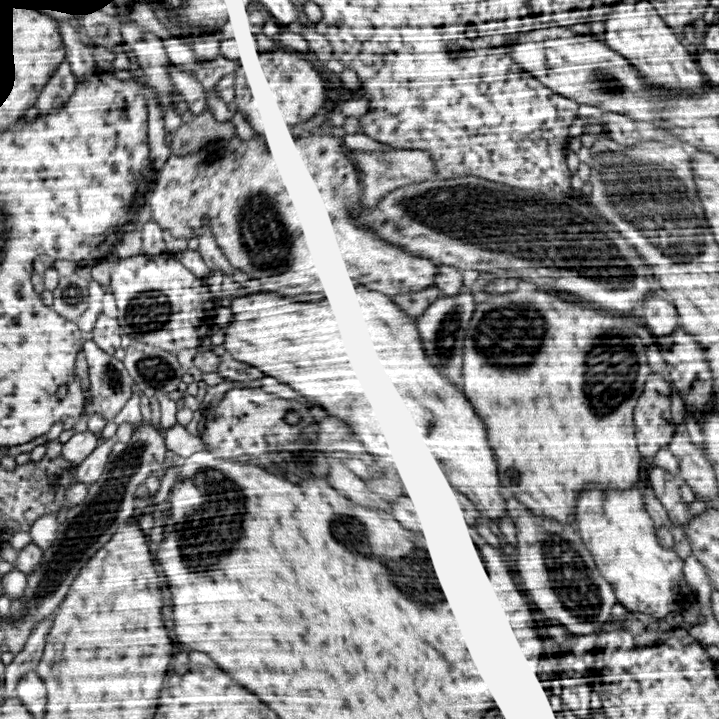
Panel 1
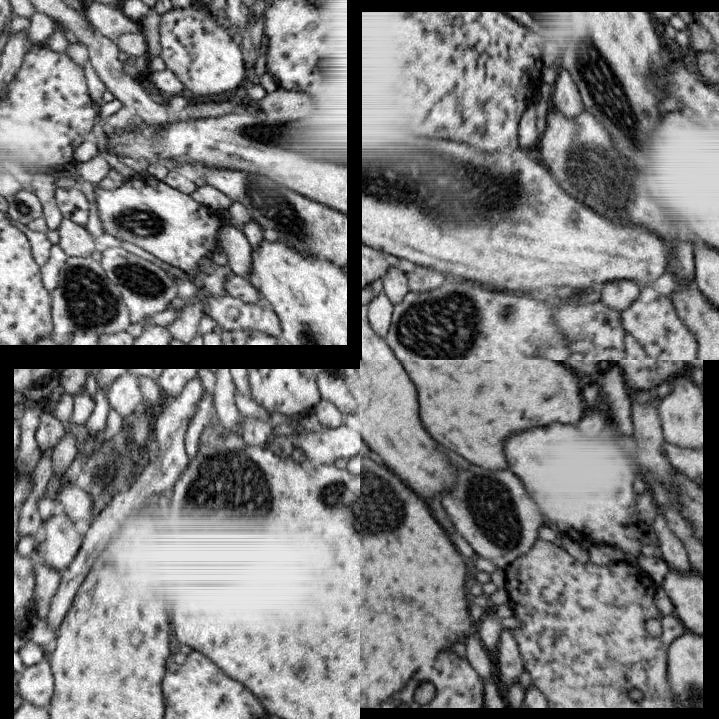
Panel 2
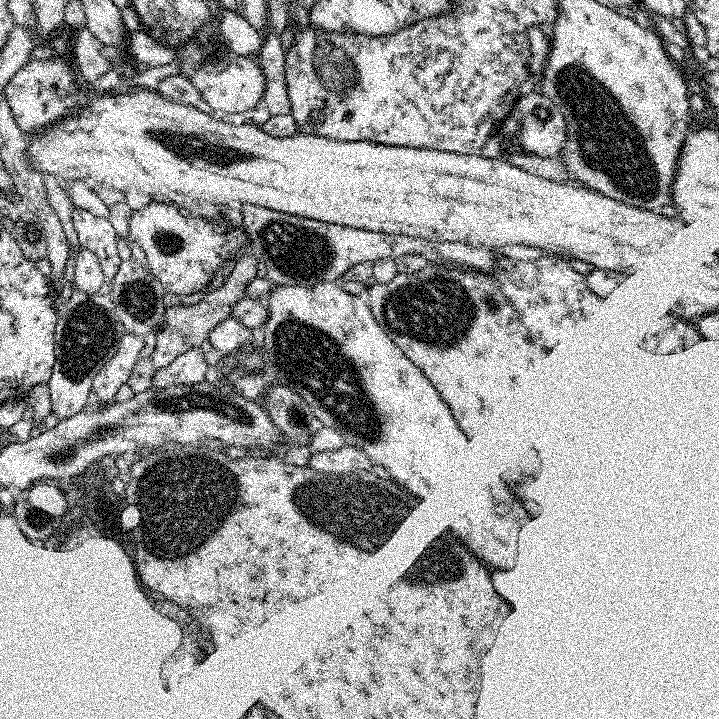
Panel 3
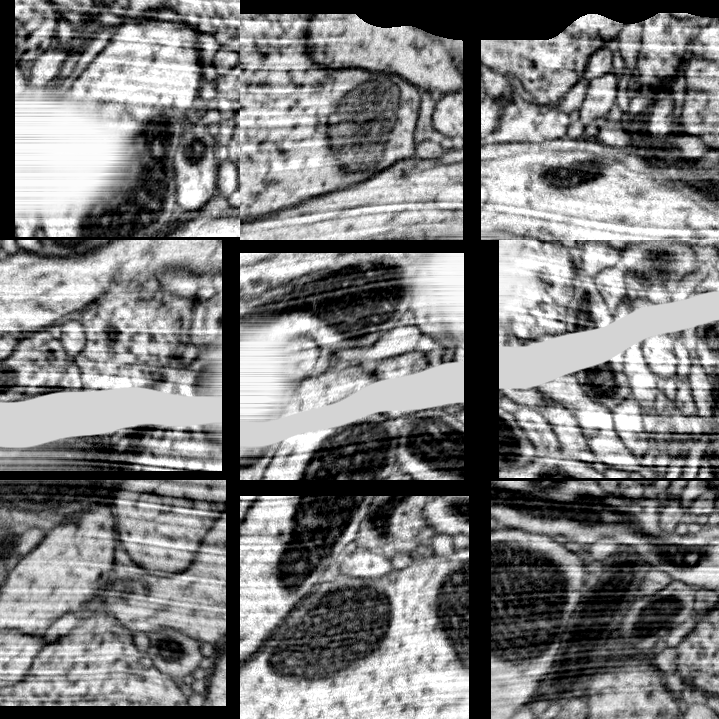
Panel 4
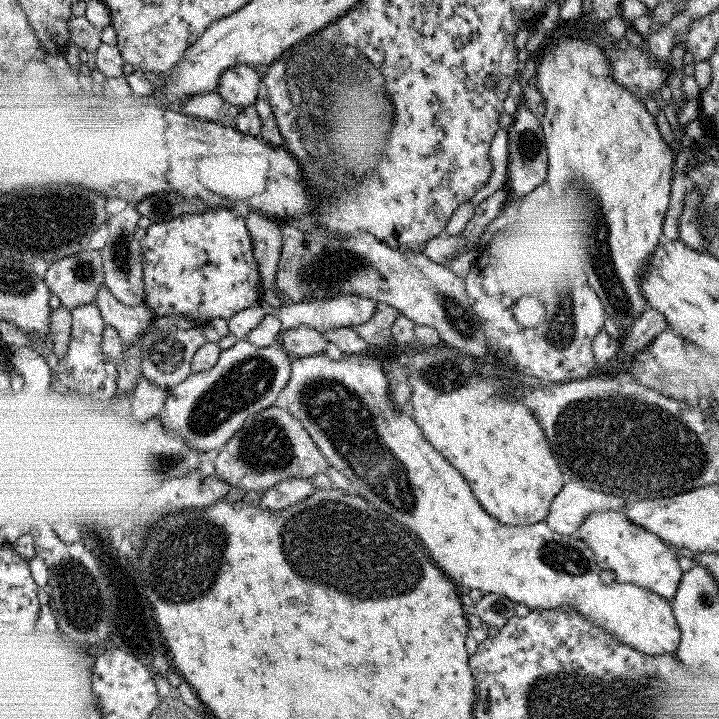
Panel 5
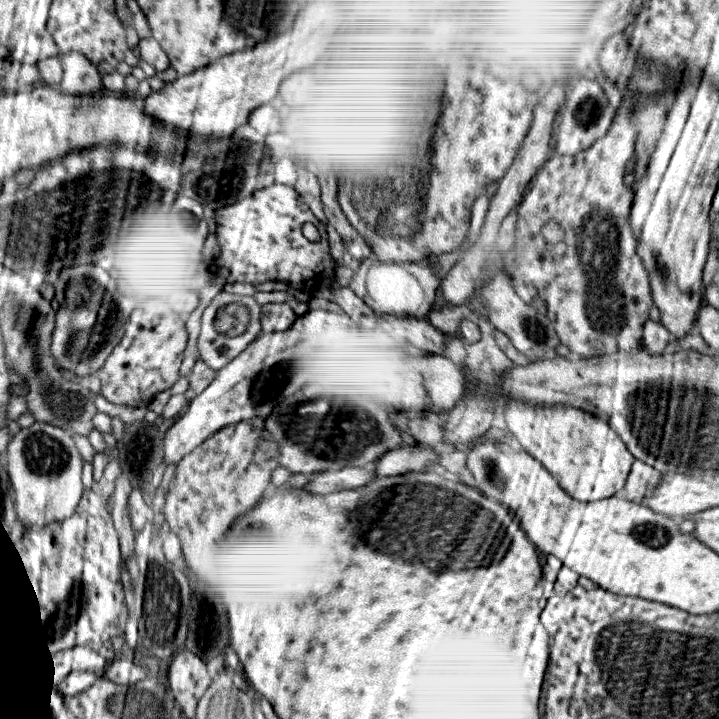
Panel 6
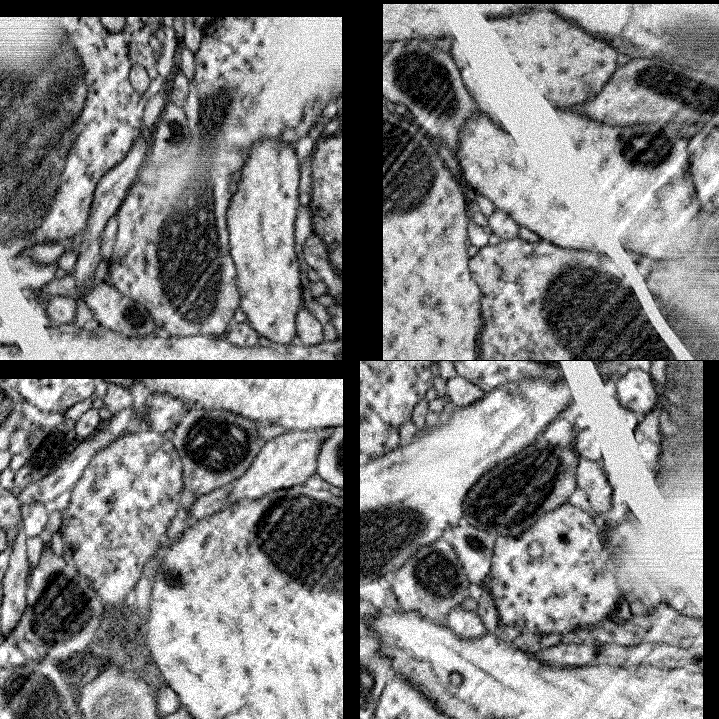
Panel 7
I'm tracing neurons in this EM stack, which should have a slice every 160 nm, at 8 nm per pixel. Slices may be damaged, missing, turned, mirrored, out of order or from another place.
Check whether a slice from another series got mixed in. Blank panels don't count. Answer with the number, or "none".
none

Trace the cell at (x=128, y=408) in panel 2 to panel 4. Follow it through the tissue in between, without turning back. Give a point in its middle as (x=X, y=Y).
(x=632, y=433)

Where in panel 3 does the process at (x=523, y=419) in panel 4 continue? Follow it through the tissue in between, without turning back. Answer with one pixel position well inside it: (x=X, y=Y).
(x=190, y=367)

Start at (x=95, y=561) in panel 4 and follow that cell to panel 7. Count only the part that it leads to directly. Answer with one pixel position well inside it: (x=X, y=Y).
(x=713, y=162)

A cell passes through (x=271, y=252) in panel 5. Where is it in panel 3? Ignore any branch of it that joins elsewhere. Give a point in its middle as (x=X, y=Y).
(x=181, y=328)

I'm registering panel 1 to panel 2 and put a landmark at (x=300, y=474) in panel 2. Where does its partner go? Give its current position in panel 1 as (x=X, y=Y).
(x=286, y=496)

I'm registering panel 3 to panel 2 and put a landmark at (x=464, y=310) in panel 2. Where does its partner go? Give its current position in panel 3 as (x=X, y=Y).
(x=451, y=276)

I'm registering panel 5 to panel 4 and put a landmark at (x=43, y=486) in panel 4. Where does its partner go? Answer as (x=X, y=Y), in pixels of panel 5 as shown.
(x=639, y=458)

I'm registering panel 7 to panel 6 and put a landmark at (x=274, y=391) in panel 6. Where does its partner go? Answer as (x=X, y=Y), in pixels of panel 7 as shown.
(x=186, y=404)

